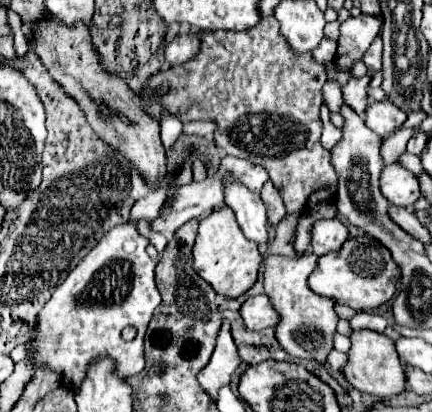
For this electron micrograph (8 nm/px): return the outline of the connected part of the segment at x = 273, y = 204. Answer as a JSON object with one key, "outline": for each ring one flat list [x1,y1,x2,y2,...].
{"outline":[[271,181,265,183,265,187,261,191,261,199,263,199,265,207,267,207,267,219,269,219,269,223,277,225,285,217,285,205,283,205,279,189]]}

